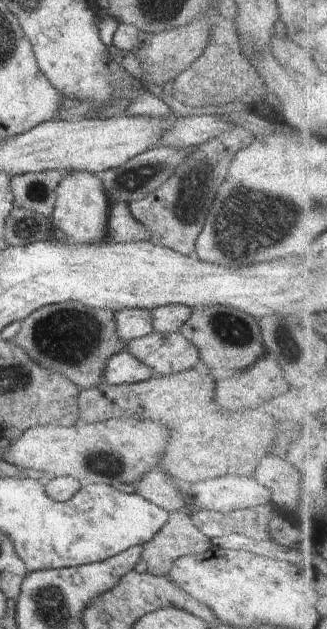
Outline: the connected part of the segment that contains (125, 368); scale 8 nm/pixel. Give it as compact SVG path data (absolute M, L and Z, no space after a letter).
M126 351L112 356L105 366L105 379L110 384L133 384L152 376L153 371L148 365Z

